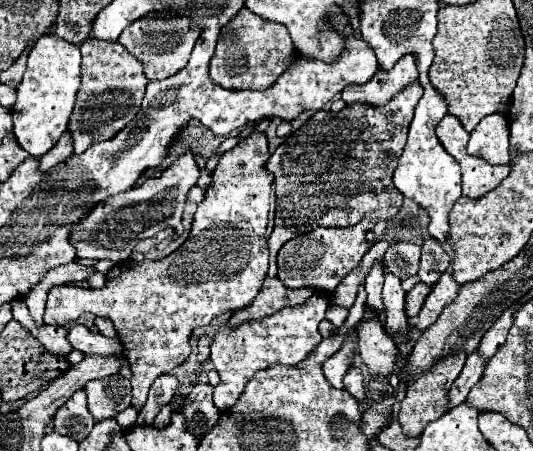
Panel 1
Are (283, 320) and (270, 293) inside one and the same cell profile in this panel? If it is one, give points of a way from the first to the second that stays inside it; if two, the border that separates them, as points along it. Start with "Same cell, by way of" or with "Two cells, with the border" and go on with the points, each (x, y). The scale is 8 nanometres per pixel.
Two cells, with the border (227, 324), (228, 327), (236, 328), (246, 323), (263, 320), (263, 318), (271, 317), (287, 306), (302, 304), (314, 293)

